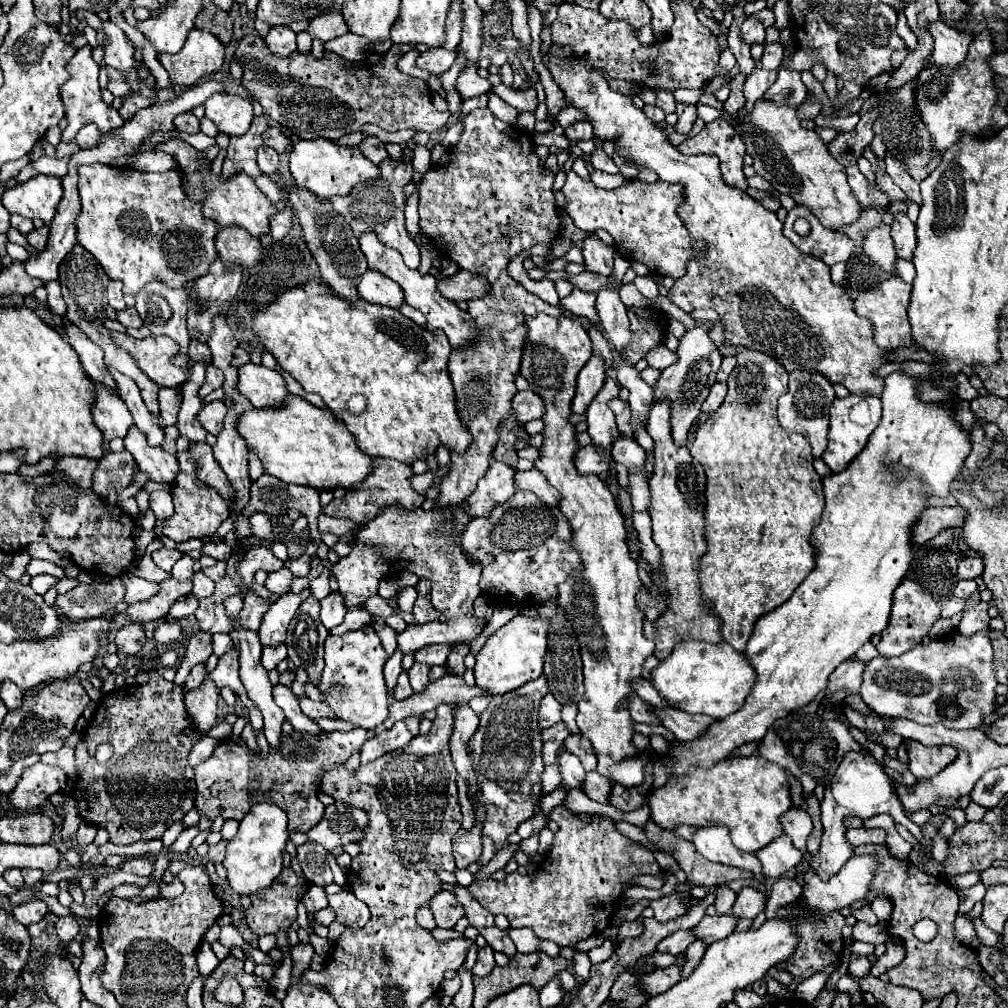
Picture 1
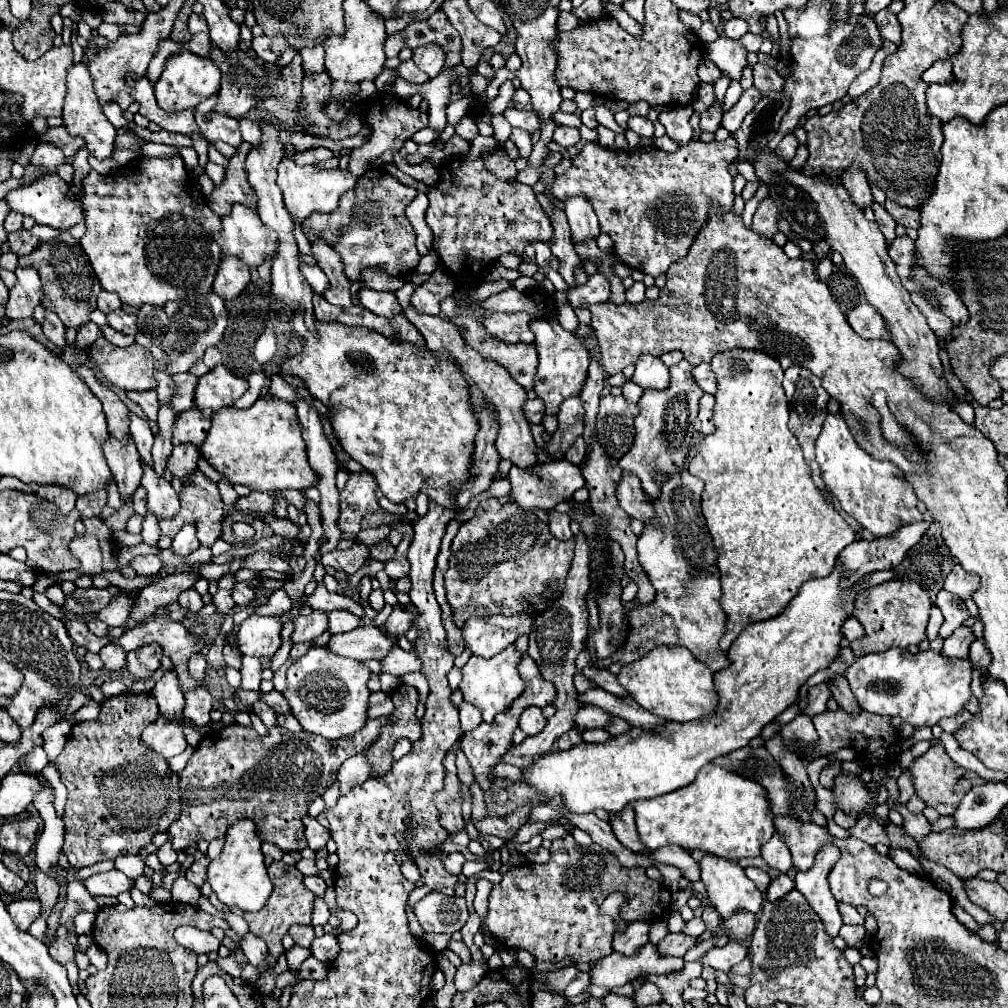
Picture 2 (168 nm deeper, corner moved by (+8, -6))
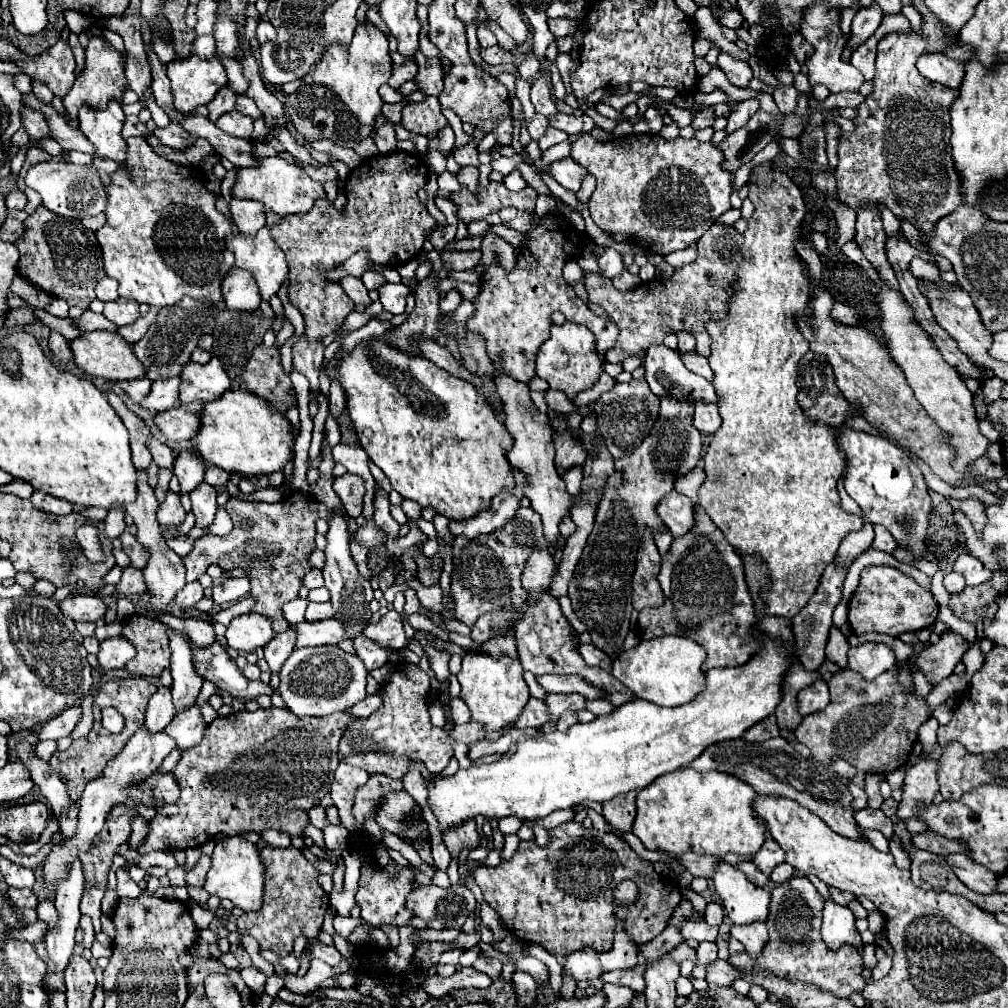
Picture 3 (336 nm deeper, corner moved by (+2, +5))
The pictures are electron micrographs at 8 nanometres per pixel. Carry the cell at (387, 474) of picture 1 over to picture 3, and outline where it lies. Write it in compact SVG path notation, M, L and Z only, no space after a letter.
M346 472L344 476L334 480L334 492L338 494L338 498L344 504L344 510L350 518L358 518L362 514L362 504L364 504L364 482L358 474L350 474Z

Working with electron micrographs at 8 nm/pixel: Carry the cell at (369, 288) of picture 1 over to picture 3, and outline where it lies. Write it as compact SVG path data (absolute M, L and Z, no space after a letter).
M386 282L378 288L380 292L380 302L384 306L384 310L392 312L392 314L402 314L406 310L406 298L408 298L408 286L406 284L392 284Z

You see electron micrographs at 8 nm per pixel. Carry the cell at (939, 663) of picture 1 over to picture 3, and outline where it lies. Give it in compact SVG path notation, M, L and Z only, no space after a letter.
M864 642L856 648L850 648L848 652L848 666L862 674L866 682L876 680L880 674L894 670L896 656L894 650L886 644L878 642Z

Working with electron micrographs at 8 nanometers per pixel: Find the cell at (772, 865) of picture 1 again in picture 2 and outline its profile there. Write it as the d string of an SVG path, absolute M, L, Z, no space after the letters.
M748 867L748 869L744 869L744 873L746 873L748 879L754 881L754 885L756 885L762 893L766 893L766 889L768 889L768 885L770 885L770 877L768 877L768 873L766 873L764 869Z

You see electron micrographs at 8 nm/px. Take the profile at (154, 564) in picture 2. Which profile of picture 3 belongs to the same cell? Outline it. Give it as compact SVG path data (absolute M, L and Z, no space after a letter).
M124 530L122 536L120 536L120 540L122 540L122 550L124 550L124 552L130 556L130 560L132 560L132 566L144 568L146 562L150 560L150 552L136 540L134 534L130 534L130 530Z

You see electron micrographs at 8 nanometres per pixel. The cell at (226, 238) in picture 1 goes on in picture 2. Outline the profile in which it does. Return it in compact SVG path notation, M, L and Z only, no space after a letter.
M226 257L218 269L212 291L224 301L236 299L250 283L250 269L236 257Z

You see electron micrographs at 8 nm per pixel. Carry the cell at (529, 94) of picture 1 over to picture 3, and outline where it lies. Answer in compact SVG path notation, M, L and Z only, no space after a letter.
M534 114L534 118L530 118L526 126L528 126L530 136L532 136L534 140L538 140L540 136L544 136L544 132L546 132L546 128L548 128L550 124L548 124L548 118L546 118L546 116L542 116L542 114Z

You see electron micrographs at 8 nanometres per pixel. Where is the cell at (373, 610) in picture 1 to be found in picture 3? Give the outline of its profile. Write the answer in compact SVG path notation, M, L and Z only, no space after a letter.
M310 602L308 608L306 608L306 620L308 622L316 622L316 620L328 620L334 616L334 608L330 602L324 602L324 604L314 604Z

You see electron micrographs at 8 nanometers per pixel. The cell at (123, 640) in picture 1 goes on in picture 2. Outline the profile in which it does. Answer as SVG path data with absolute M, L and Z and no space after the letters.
M108 643L106 647L100 649L100 657L102 657L104 669L108 669L108 671L120 671L126 667L126 653L118 645Z

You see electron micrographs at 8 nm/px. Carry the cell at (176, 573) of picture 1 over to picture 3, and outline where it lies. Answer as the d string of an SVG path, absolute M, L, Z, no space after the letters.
M204 482L190 492L192 512L196 516L196 528L208 528L212 524L216 514L216 496L218 492L212 486L206 486Z

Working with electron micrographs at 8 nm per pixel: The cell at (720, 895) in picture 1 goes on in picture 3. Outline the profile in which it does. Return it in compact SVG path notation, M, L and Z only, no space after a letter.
M710 902L708 906L706 906L706 910L704 910L704 920L708 922L708 924L722 924L722 918L724 918L724 910L722 910L722 906L720 904L716 904L716 902Z

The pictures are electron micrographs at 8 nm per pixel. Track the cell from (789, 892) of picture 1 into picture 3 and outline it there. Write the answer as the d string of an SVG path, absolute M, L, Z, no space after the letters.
M778 864L772 874L770 874L770 880L776 882L776 884L782 884L786 880L790 880L794 876L794 868L790 864Z

